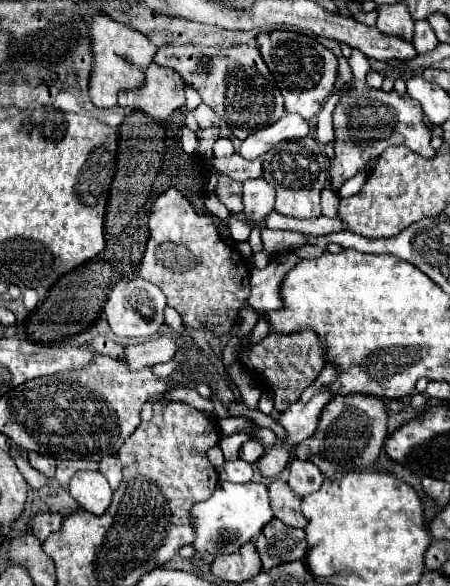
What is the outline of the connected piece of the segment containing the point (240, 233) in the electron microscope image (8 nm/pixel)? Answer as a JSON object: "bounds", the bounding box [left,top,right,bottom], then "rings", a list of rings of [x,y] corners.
{"bounds":[227,216,253,244],"rings":[[[231,216],[231,218],[227,220],[227,224],[229,224],[231,236],[233,236],[233,240],[235,240],[237,244],[249,240],[249,232],[251,232],[251,228],[253,228],[251,224],[247,224],[247,222],[243,222],[243,220],[235,218],[235,216]]]}

